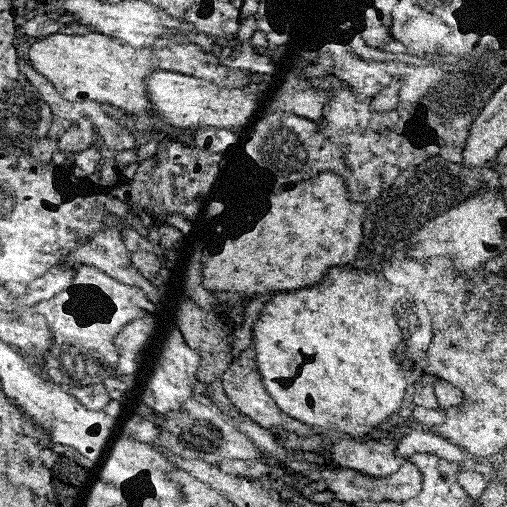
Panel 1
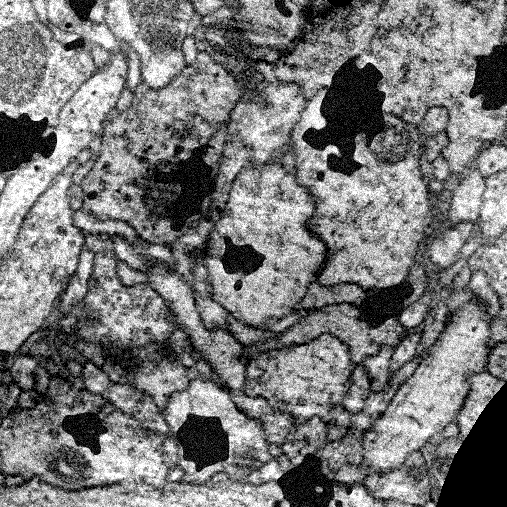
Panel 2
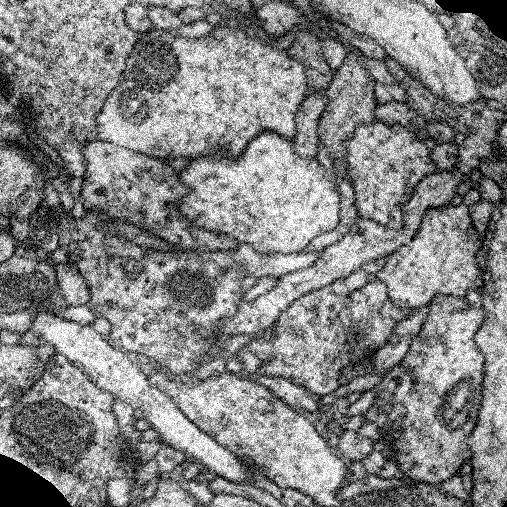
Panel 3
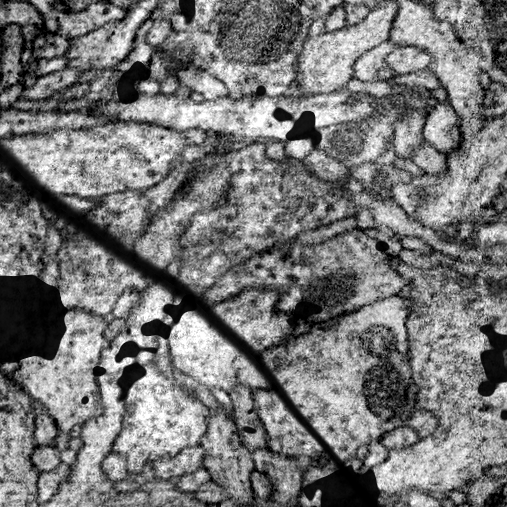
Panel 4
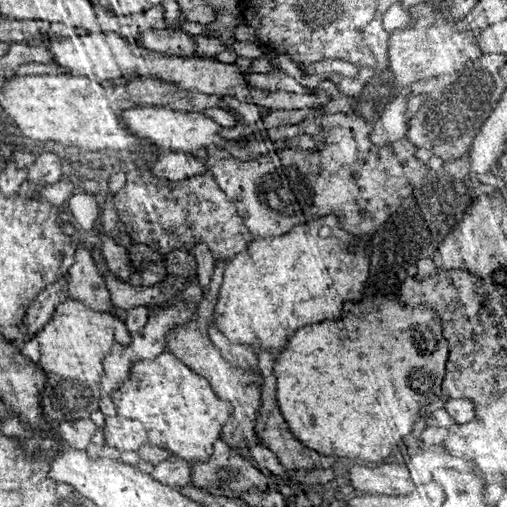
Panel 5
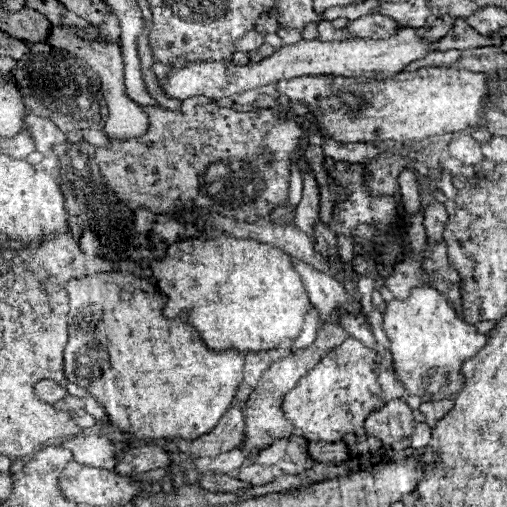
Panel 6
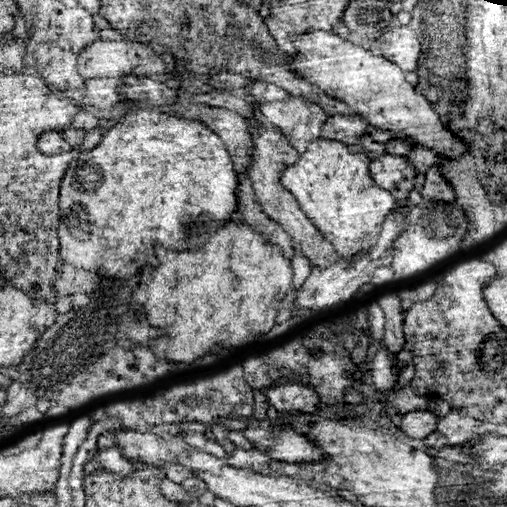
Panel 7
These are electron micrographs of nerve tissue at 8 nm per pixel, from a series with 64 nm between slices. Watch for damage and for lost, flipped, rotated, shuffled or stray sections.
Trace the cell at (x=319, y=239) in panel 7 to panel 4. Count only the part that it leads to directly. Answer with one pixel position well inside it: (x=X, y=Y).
(x=229, y=463)

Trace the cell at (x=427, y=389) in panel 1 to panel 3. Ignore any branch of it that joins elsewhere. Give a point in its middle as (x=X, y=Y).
(x=163, y=18)

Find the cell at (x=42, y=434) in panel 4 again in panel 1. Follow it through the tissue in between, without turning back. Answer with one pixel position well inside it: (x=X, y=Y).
(x=95, y=398)

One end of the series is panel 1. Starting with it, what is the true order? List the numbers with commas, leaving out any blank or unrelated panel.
1, 5, 7, 6, 2, 3, 4

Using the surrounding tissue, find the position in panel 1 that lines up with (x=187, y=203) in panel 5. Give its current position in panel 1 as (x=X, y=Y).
(x=209, y=173)

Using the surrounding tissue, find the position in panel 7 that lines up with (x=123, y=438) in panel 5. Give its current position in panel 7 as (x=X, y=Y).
(x=394, y=171)

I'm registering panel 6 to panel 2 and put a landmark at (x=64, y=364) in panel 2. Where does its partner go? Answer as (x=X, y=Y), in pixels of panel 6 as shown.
(x=436, y=179)

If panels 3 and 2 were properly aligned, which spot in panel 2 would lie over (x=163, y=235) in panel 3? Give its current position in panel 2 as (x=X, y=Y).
(x=220, y=160)

